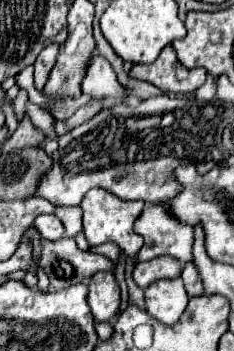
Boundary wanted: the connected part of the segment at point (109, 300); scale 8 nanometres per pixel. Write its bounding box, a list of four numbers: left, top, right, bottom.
[88,272,120,320]

